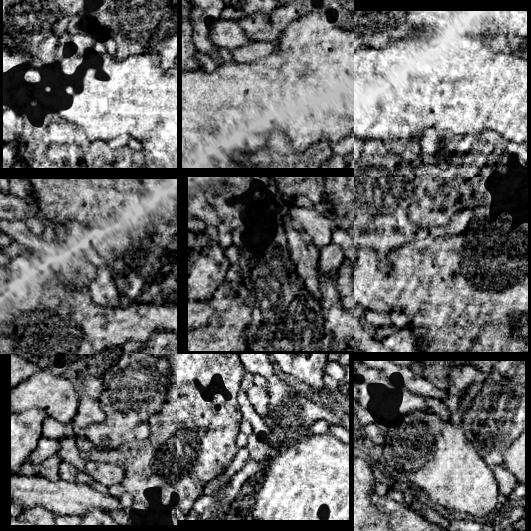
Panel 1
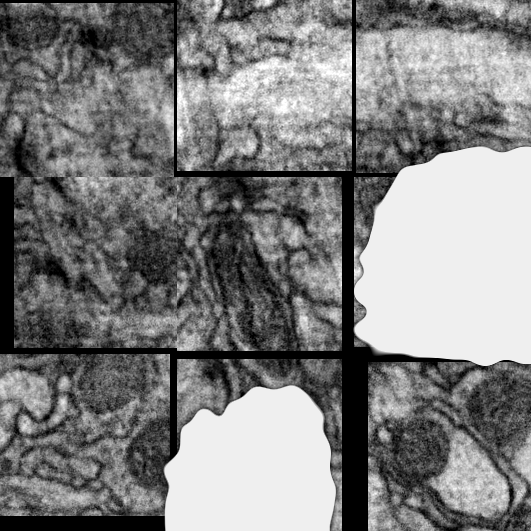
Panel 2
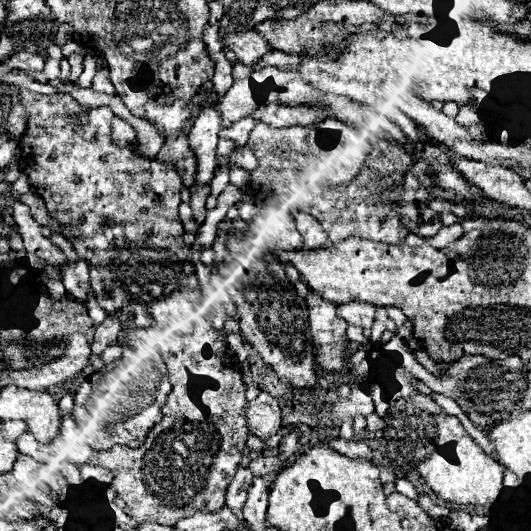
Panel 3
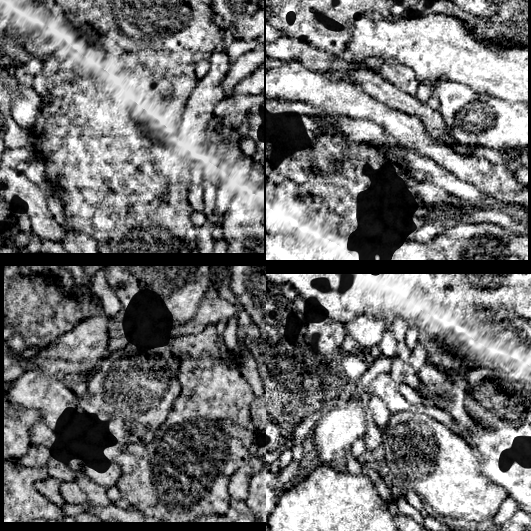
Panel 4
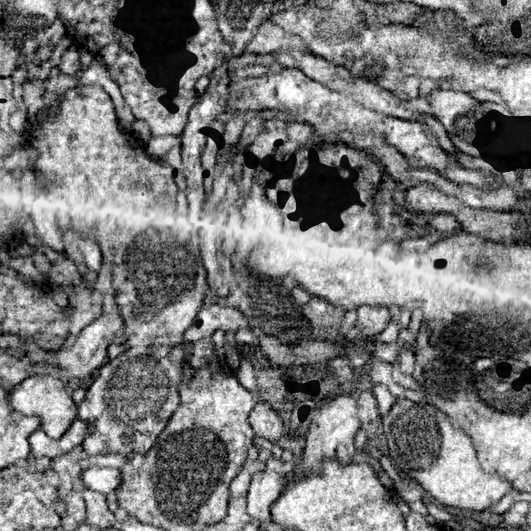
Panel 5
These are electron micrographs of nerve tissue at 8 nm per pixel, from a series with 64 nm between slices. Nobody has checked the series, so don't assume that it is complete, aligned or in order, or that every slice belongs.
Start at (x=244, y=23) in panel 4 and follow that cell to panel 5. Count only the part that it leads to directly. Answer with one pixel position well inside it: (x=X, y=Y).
(x=271, y=37)

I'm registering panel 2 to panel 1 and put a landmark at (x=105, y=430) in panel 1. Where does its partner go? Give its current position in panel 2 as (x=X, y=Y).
(x=79, y=426)

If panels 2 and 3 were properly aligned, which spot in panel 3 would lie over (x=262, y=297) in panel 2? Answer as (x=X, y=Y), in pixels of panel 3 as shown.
(x=279, y=296)

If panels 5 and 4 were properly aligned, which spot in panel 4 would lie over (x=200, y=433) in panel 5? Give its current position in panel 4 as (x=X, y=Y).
(x=202, y=425)

